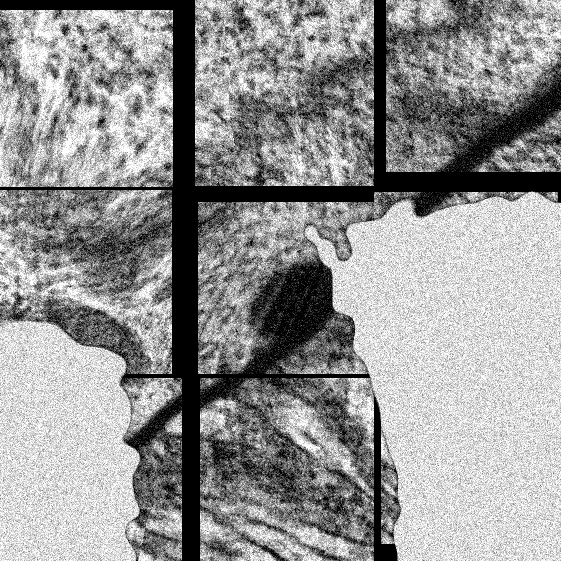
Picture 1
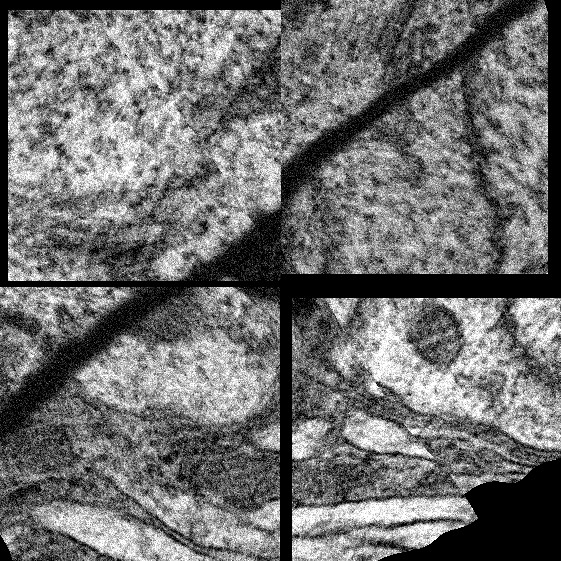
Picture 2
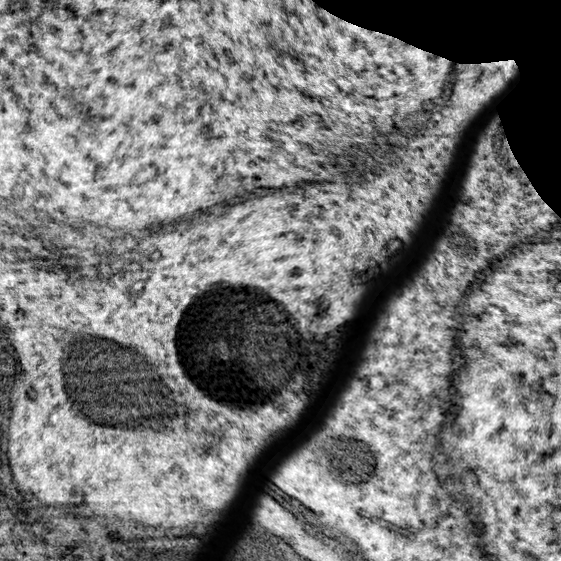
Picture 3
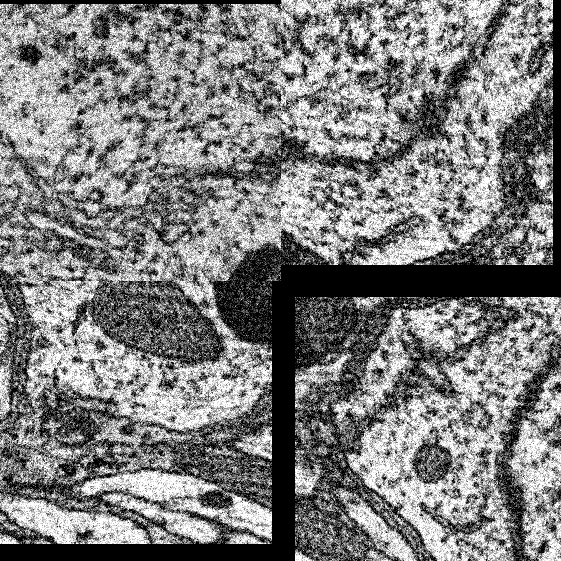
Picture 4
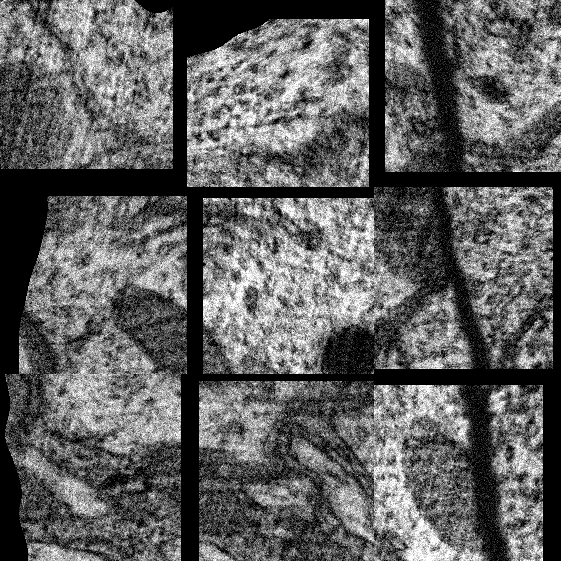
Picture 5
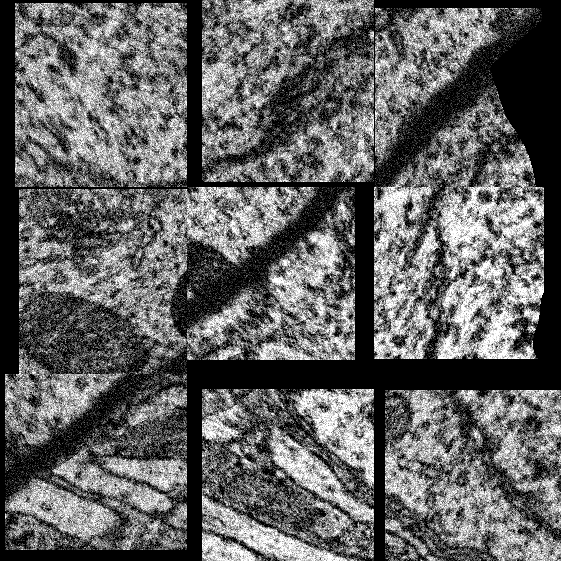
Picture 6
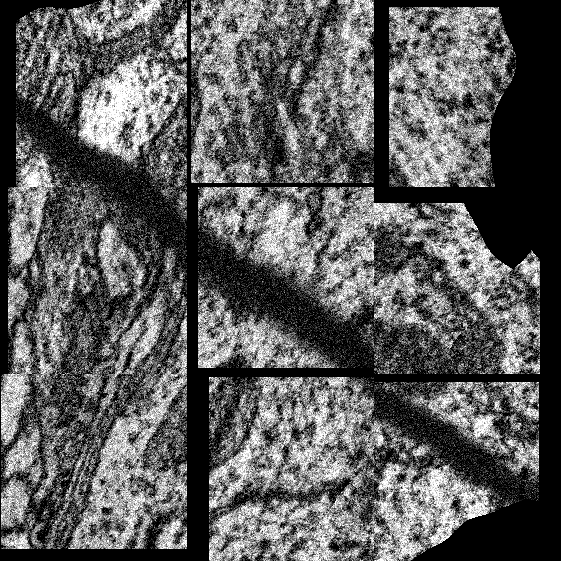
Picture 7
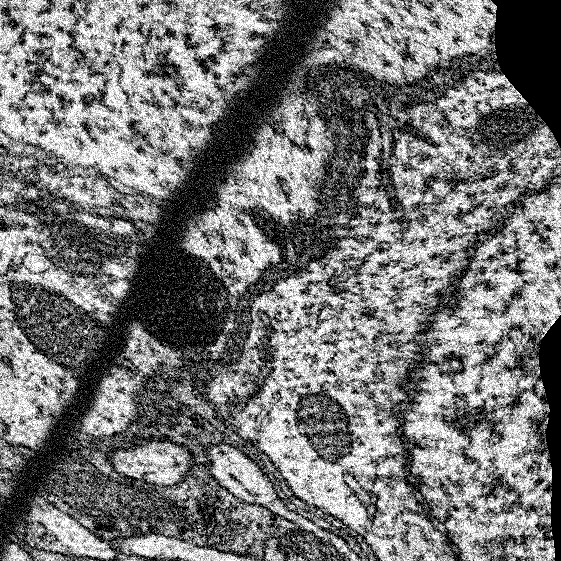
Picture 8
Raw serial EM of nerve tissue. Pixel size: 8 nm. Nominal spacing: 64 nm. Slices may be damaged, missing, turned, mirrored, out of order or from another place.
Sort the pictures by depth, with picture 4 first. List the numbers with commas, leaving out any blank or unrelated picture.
4, 3, 6, 2, 8, 1, 7, 5

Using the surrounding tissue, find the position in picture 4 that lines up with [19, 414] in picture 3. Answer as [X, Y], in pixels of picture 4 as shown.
[34, 356]

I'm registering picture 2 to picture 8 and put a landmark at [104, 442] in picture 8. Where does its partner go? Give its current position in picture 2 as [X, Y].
[240, 423]

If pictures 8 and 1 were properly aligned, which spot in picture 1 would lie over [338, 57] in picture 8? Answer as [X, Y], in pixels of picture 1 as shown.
[473, 101]

